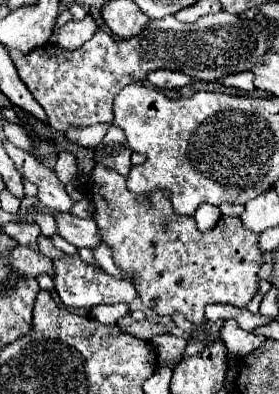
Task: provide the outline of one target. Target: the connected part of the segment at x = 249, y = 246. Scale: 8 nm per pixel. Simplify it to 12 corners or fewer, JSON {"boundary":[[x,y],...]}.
{"boundary":[[97,163],[85,197],[157,315],[205,321],[257,293],[259,233],[199,231]]}

